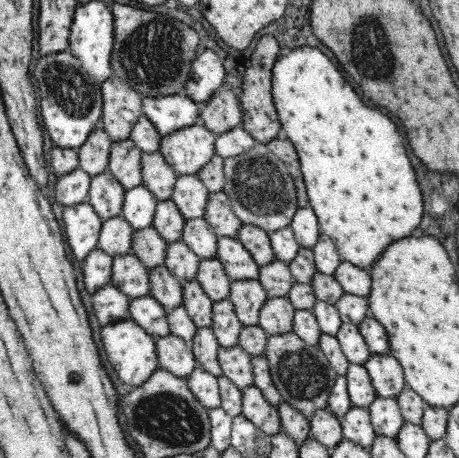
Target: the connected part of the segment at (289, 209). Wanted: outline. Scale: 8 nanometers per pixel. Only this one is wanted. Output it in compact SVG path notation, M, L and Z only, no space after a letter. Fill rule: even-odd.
M256 142L255 147L249 151L241 153L235 157L223 159L225 174L224 193L228 195L233 213L242 221L243 224L251 224L266 232L279 231L283 227L289 226L297 211L296 185L294 179L289 175L286 165L276 157L265 143Z

